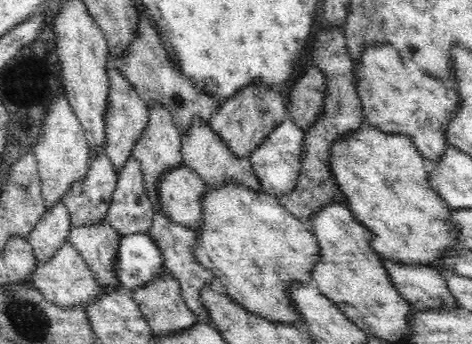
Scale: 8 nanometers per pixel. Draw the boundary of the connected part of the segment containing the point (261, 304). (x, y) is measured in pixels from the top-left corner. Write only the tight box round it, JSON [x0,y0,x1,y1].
[192,181,318,326]

